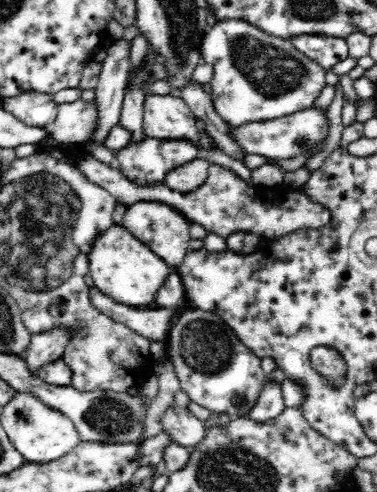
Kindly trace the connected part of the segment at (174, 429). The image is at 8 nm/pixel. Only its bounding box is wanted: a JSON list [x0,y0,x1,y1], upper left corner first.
[161,405,206,449]

